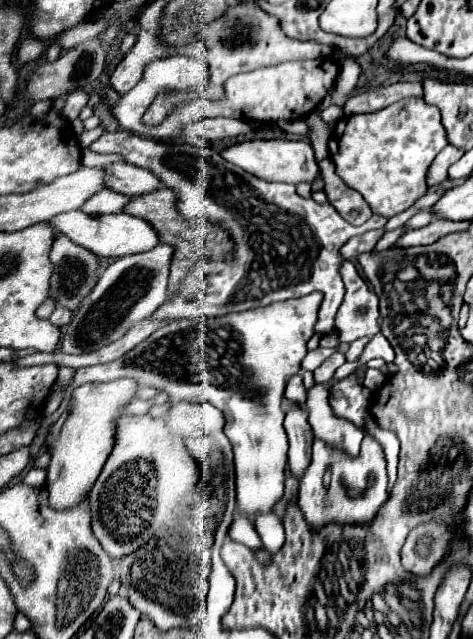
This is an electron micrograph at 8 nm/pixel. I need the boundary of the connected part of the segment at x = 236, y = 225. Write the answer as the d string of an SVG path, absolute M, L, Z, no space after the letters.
M127 130L105 132L89 148L99 154L121 154L129 164L157 174L161 184L177 194L177 212L189 222L189 226L199 226L203 222L217 224L233 242L233 260L195 262L177 294L163 302L153 312L151 320L171 322L199 316L215 318L229 312L269 306L289 298L301 298L319 290L323 294L323 302L317 312L315 334L329 334L335 312L345 294L343 280L339 276L339 248L351 236L377 230L387 224L387 218L373 214L369 222L355 228L345 222L331 204L317 204L313 198L299 196L293 190L293 184L265 182L247 174L239 166L223 160L219 152L211 148L199 148L193 144L181 146L181 142L165 144L145 136L135 136Z

